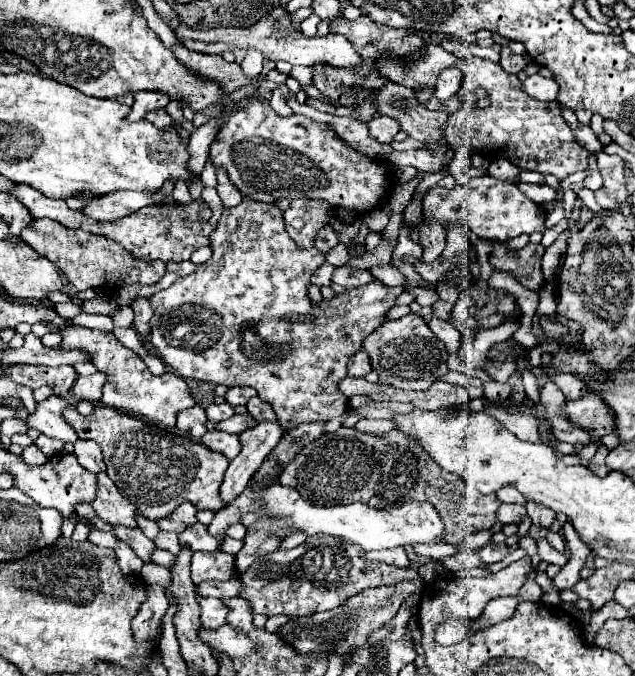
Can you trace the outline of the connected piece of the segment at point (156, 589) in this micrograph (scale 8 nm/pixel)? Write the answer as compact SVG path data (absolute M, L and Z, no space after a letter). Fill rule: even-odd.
M145 585L147 599L141 603L137 615L133 617L133 639L157 639L161 637L161 623L163 615L169 609L169 601L159 585Z

